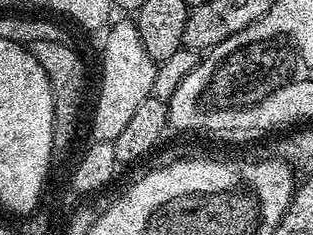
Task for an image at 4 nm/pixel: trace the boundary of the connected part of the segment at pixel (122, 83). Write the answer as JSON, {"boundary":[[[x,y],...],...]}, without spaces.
{"boundary":[[[134,19],[119,20],[106,29],[107,41],[103,44],[103,69],[99,72],[99,97],[95,100],[95,113],[91,116],[91,132],[96,141],[115,141],[117,134],[125,130],[129,118],[137,111],[137,106],[145,102],[153,93],[156,61],[145,50],[141,42],[139,27]]]}

